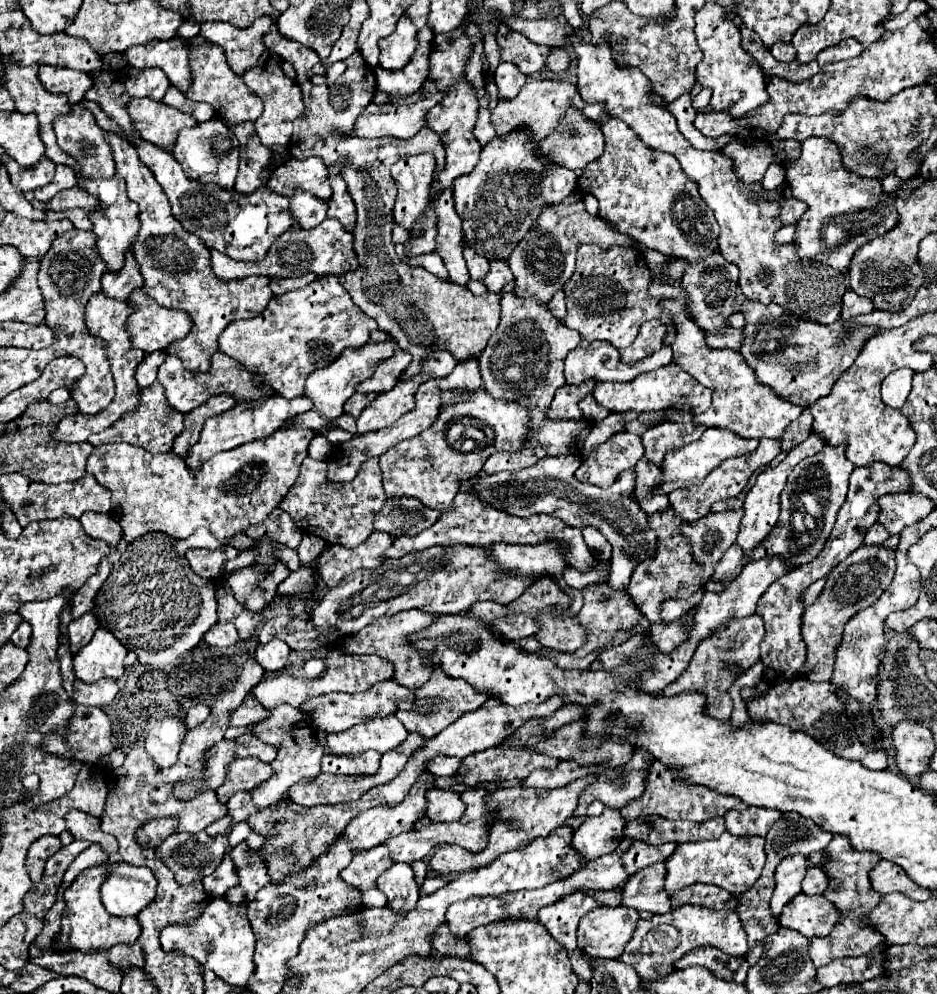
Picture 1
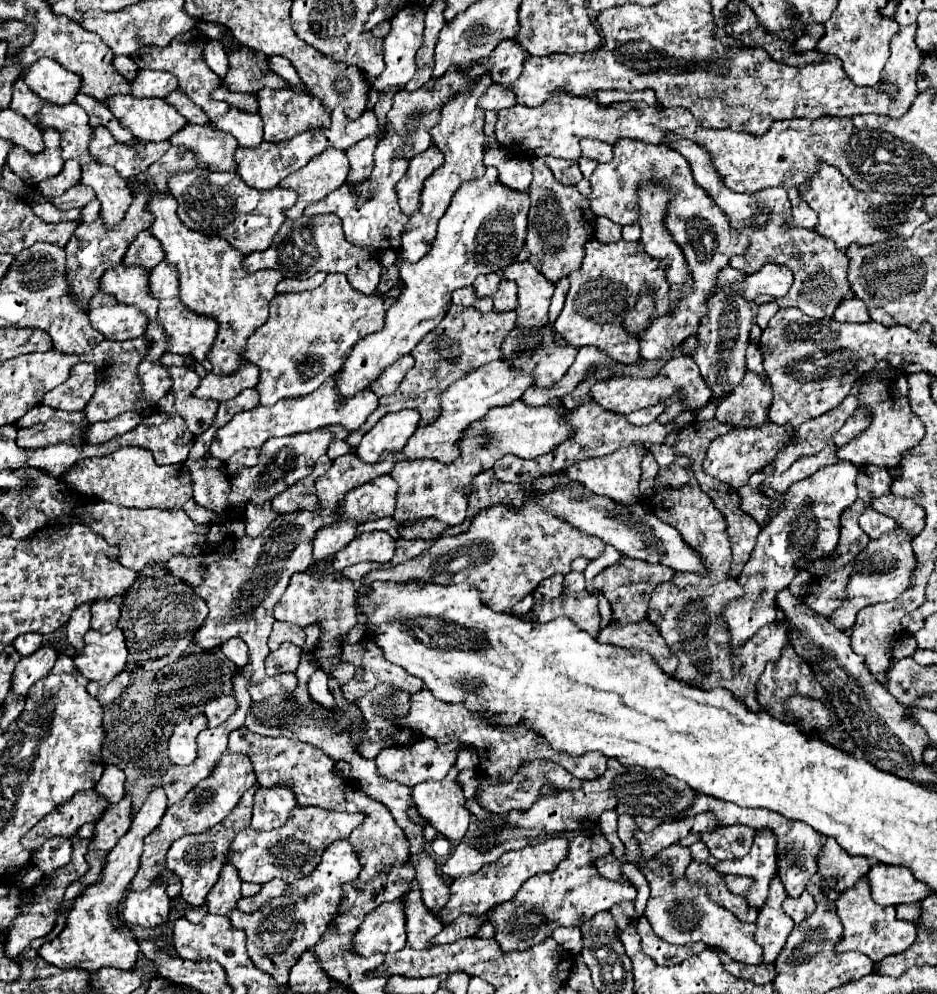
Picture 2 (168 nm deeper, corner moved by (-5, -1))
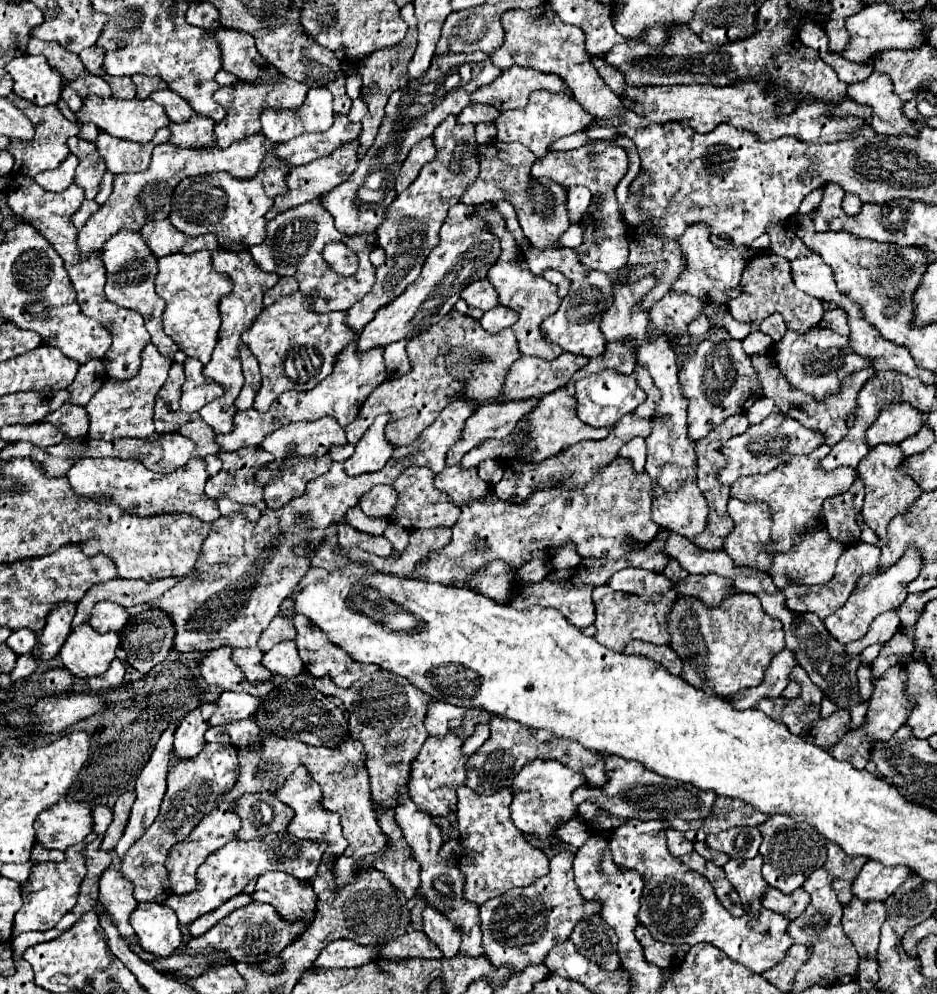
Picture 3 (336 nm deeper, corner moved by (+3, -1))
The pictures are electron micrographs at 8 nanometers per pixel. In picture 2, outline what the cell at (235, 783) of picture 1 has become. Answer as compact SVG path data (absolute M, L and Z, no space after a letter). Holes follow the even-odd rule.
M232 752L224 754L224 758L220 758L216 770L208 778L204 778L204 782L198 782L198 786L194 786L188 796L184 796L180 802L172 804L168 808L168 812L164 814L160 826L144 840L140 868L130 882L130 890L146 890L148 886L152 886L152 882L162 880L166 884L166 888L170 888L168 894L178 896L178 892L180 892L178 890L178 886L180 886L178 876L174 874L172 878L168 878L162 874L162 870L166 868L164 854L168 854L172 842L186 836L186 834L202 834L204 830L216 826L220 820L224 820L232 812L232 808L242 798L242 794L254 784L256 784L256 774L252 770L250 758L246 758L244 754L232 754Z

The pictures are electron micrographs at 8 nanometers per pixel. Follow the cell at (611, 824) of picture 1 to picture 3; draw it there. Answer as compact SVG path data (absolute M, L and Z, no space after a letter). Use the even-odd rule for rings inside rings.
M566 848L560 850L550 860L550 872L544 878L538 878L536 882L532 882L526 888L512 888L506 894L502 894L498 898L492 898L492 900L488 900L480 906L480 920L482 920L480 928L482 928L482 934L484 934L482 946L484 946L484 952L486 952L488 960L494 966L510 964L516 970L522 970L526 964L544 962L550 948L554 948L558 942L564 942L572 934L574 926L580 920L590 918L592 914L600 912L600 902L582 898L582 894L580 894L580 890L574 882L574 876L572 876L572 858L574 858L572 850L566 850Z

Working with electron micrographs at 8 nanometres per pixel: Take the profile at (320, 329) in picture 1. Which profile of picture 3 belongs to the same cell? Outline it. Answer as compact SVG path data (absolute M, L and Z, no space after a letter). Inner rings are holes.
M302 292L282 296L274 304L270 304L266 310L262 310L254 326L242 334L242 342L258 358L260 372L262 372L262 386L254 402L256 410L268 410L268 406L286 390L312 390L318 382L322 382L332 372L334 362L338 360L338 354L356 338L356 332L346 324L346 312L320 314L320 312L314 312L310 306L312 306L312 300Z

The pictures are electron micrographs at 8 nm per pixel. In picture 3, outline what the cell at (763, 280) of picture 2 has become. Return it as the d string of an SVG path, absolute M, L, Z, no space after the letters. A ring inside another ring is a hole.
M696 222L686 228L686 232L680 236L680 250L686 262L686 270L680 272L678 280L672 284L672 292L680 294L690 294L696 296L702 304L700 314L692 320L690 324L690 338L698 340L700 336L708 334L712 328L722 326L730 332L732 338L744 340L750 334L750 324L748 322L738 322L732 318L728 310L728 290L736 288L740 284L740 274L746 266L746 258L750 254L750 248L744 246L734 246L732 250L722 250L710 242L710 228L704 222ZM722 310L722 312L720 312Z

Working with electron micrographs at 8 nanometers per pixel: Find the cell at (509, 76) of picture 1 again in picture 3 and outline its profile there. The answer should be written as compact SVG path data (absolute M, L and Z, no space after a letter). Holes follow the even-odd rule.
M472 104L466 106L464 112L458 116L458 122L462 124L480 124L480 122L494 122L498 118L498 110L488 104Z

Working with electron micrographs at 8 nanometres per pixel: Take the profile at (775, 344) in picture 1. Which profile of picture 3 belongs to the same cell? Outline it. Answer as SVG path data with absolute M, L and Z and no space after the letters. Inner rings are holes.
M812 326L804 334L798 334L794 330L786 330L784 336L770 346L770 356L772 356L774 364L778 366L780 374L788 380L792 390L800 390L804 394L810 394L818 402L822 402L830 394L838 392L842 382L850 374L872 366L870 358L864 358L850 348L848 336L840 336L840 334L836 334L828 328L820 328L820 326Z

